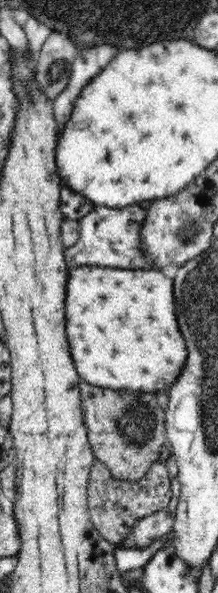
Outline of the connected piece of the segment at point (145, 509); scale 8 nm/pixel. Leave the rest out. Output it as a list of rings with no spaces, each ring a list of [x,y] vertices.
[[[102,462],[93,463],[87,494],[89,495],[90,522],[110,544],[119,546],[124,538],[128,538],[132,526],[146,516],[159,511],[167,511],[172,492],[170,476],[165,464],[154,462],[148,474],[138,481],[118,481]]]

